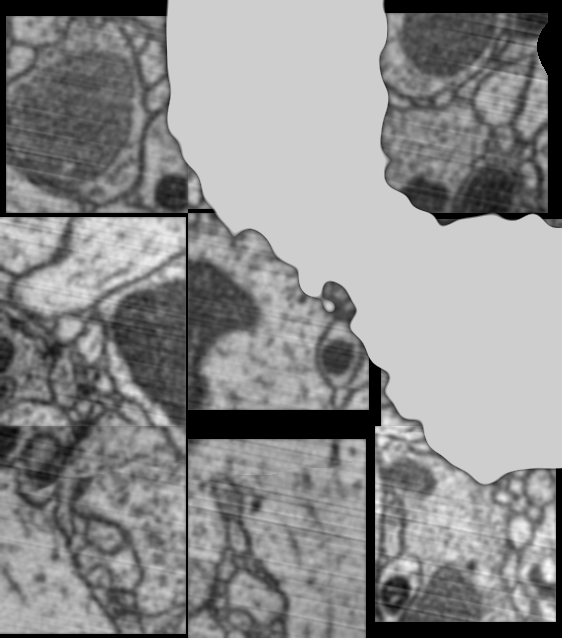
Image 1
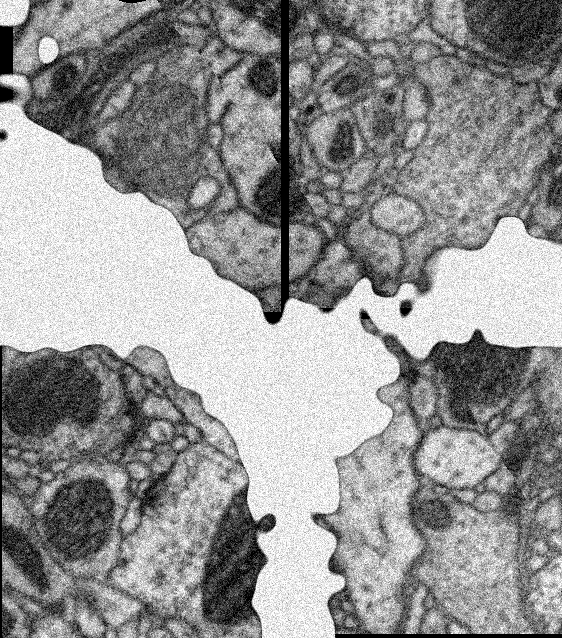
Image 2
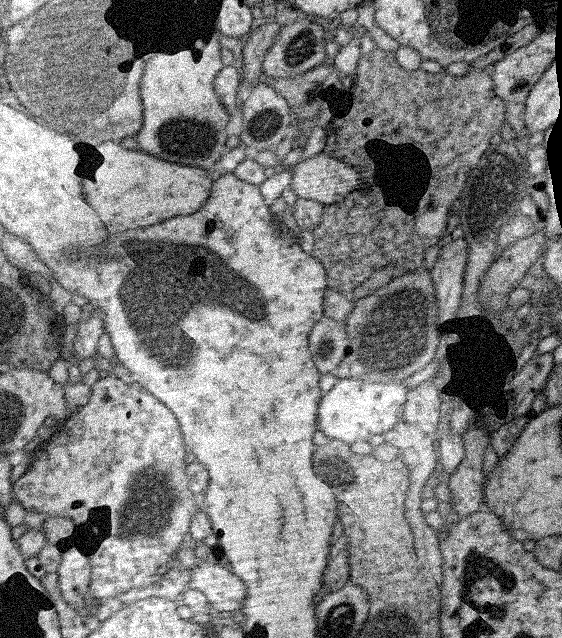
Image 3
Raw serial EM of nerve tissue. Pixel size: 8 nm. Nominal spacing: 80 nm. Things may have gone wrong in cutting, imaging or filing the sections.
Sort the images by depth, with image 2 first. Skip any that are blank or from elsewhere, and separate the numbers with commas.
2, 3, 1

